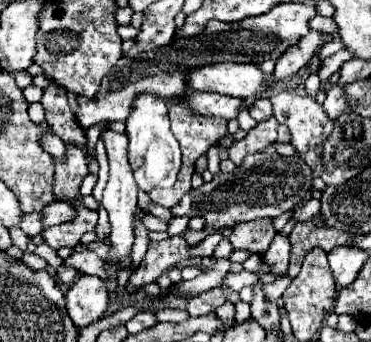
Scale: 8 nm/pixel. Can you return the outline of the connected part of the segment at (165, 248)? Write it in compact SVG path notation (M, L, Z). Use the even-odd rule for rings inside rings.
M173 236L163 242L151 242L139 270L129 276L129 284L125 290L129 294L139 292L145 284L151 284L165 270L173 268L179 262L185 262L187 258L195 258L195 250L185 242L183 236Z

